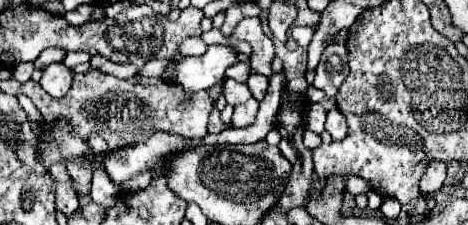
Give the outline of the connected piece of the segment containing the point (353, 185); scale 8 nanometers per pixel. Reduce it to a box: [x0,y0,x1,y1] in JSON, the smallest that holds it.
[346,175,370,195]

